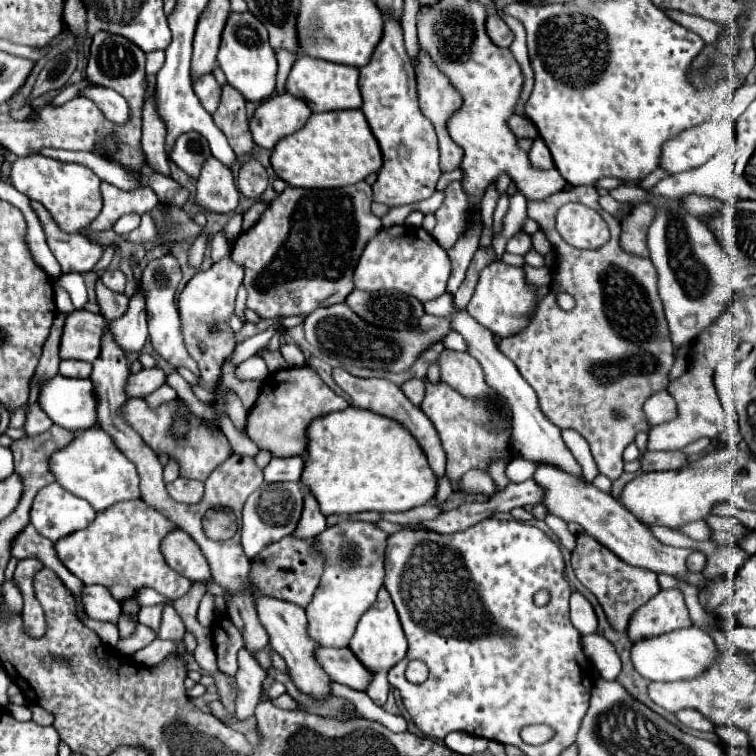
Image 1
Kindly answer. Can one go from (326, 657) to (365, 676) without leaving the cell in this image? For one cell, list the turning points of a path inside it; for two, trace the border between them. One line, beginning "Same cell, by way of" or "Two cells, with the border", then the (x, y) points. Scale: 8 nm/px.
Same cell, by way of (325, 660)

